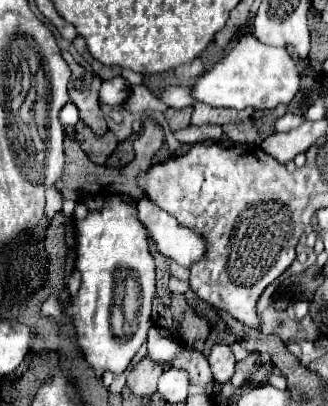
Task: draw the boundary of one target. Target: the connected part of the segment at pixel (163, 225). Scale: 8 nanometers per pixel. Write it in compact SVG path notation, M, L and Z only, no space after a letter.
M148 198L138 200L138 216L164 256L176 260L182 266L190 266L202 258L206 250L202 238L196 232L180 226L176 218L172 218Z

